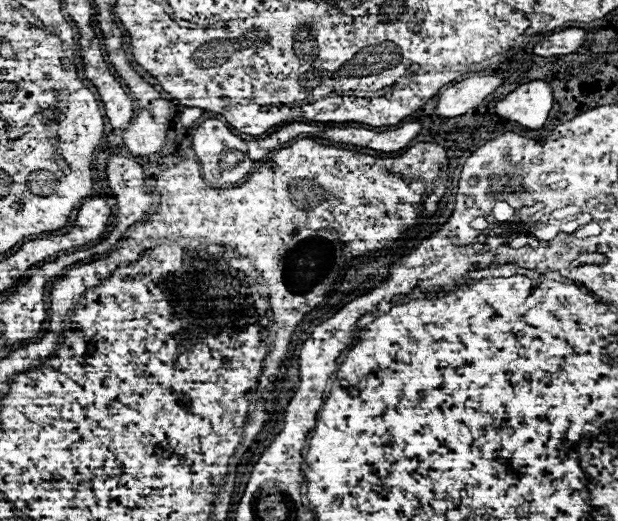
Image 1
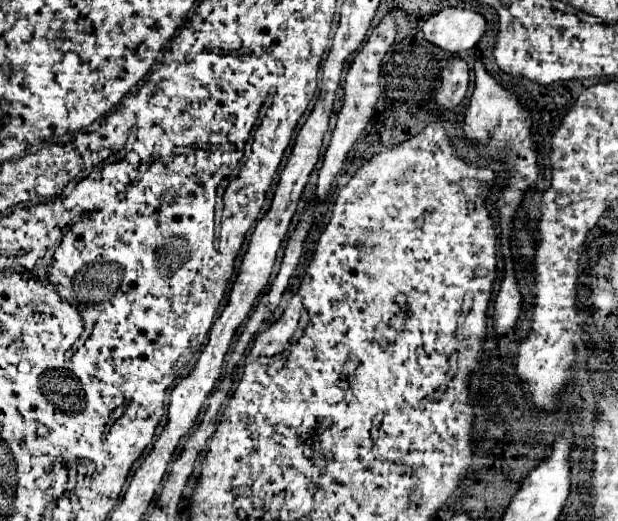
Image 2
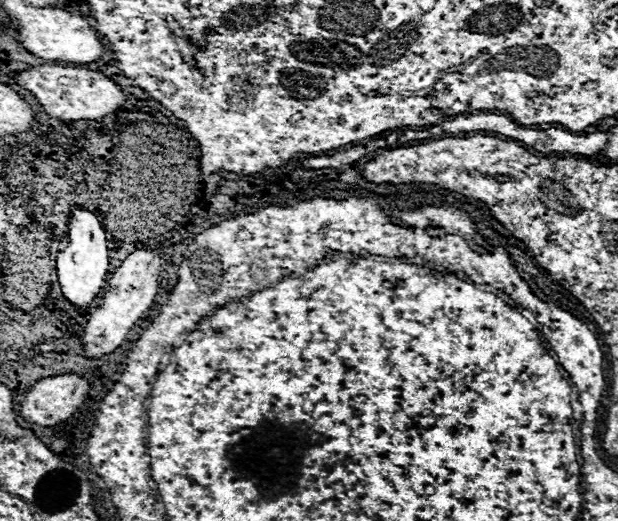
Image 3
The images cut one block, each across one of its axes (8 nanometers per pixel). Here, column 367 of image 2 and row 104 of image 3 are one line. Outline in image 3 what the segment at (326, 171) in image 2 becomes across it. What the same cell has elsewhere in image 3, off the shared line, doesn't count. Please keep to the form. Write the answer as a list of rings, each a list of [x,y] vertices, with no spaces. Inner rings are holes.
[[[60,64],[34,66],[18,72],[16,82],[34,94],[34,98],[38,100],[46,114],[58,120],[98,120],[110,112],[120,110],[128,100],[124,88],[116,84],[110,76],[82,66],[78,68]]]

